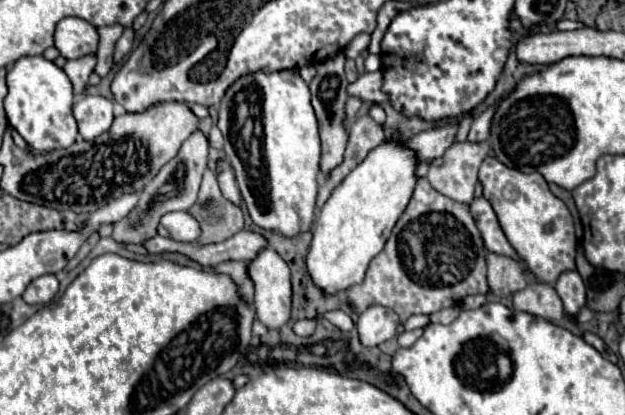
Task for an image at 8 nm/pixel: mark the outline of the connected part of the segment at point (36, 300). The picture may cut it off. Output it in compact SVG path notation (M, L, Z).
M44 274L44 276L32 280L32 284L22 294L22 298L28 304L48 304L54 298L56 292L58 292L56 276L54 274Z

